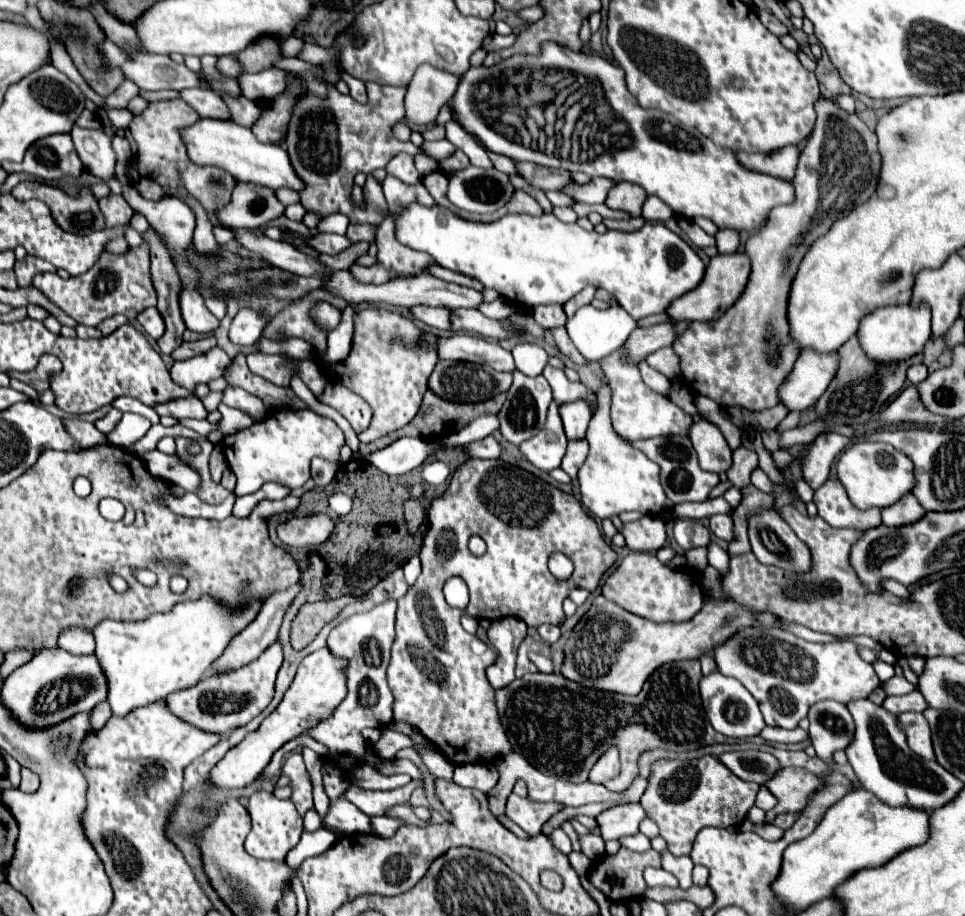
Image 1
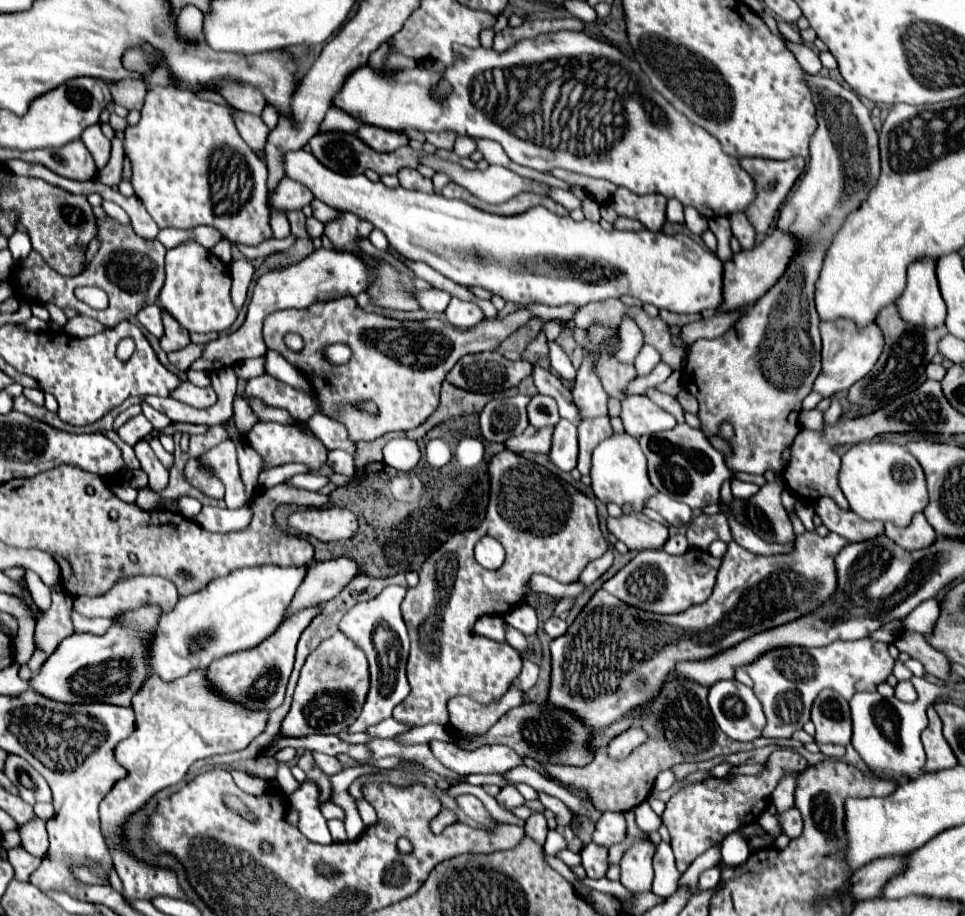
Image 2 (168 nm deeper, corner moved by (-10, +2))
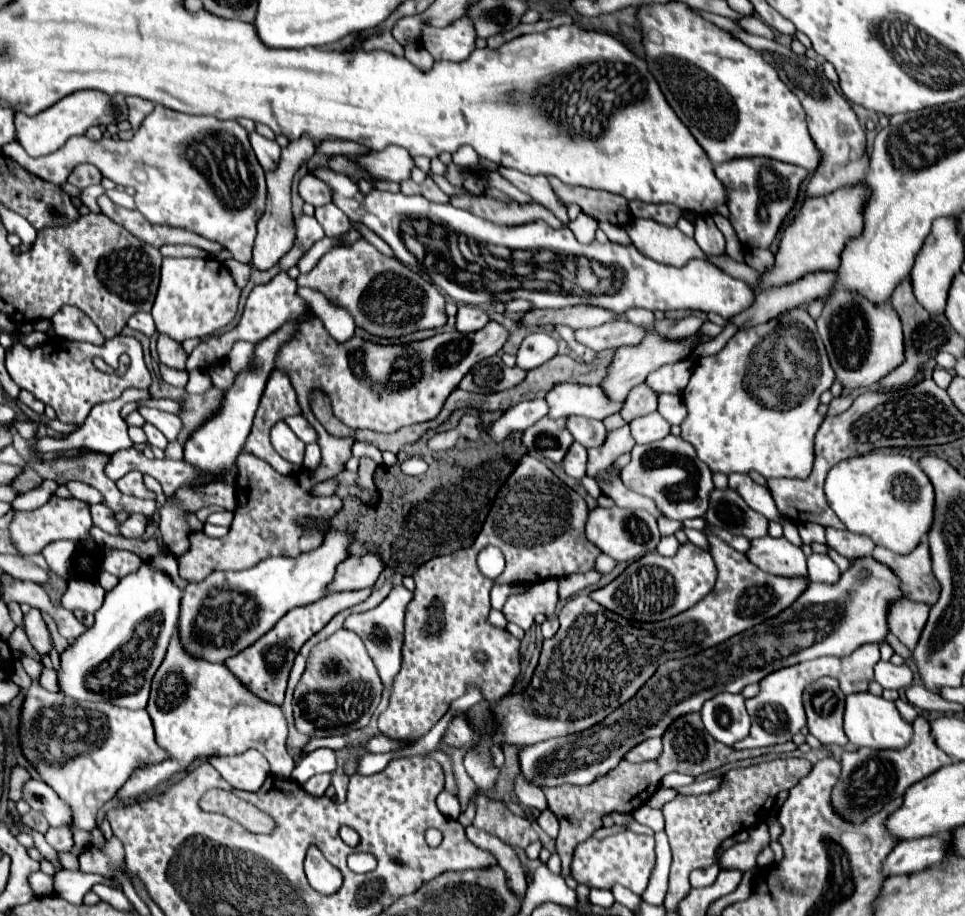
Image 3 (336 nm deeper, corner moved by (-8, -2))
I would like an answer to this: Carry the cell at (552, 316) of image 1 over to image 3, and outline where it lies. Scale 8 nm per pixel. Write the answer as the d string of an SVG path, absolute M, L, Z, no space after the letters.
M536 332L536 334L530 334L518 354L516 354L516 366L522 368L524 372L532 370L532 368L538 368L540 364L548 362L552 356L556 356L558 352L558 344L552 336L548 334L542 334L542 332Z

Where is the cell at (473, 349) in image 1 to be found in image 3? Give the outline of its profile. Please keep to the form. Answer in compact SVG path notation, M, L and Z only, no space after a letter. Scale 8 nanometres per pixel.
M570 416L568 430L586 448L602 446L602 438L606 438L606 428L600 420L590 420L590 418L582 418L582 416Z

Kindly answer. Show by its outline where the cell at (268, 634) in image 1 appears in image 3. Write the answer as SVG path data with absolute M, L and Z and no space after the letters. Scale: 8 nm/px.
M364 554L364 556L350 556L338 566L334 582L328 586L328 592L346 592L346 590L360 590L374 586L378 576L386 564L378 554Z

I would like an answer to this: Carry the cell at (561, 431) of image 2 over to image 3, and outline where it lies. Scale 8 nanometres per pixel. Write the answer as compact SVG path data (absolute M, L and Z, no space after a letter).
M578 442L572 444L572 448L568 450L564 462L562 462L566 474L570 474L576 480L582 480L586 476L586 448Z

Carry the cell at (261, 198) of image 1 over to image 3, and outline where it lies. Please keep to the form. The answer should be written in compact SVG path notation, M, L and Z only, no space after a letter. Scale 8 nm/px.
M308 174L300 180L300 196L304 198L304 202L312 204L312 206L324 206L328 202L332 202L332 190L330 186L326 186L326 182L322 182L320 178Z

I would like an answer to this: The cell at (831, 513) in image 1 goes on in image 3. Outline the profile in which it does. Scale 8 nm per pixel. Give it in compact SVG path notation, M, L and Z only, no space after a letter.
M826 528L826 538L828 538L828 546L848 560L870 556L874 550L874 542L870 538L860 536L860 534L852 534L848 530Z

